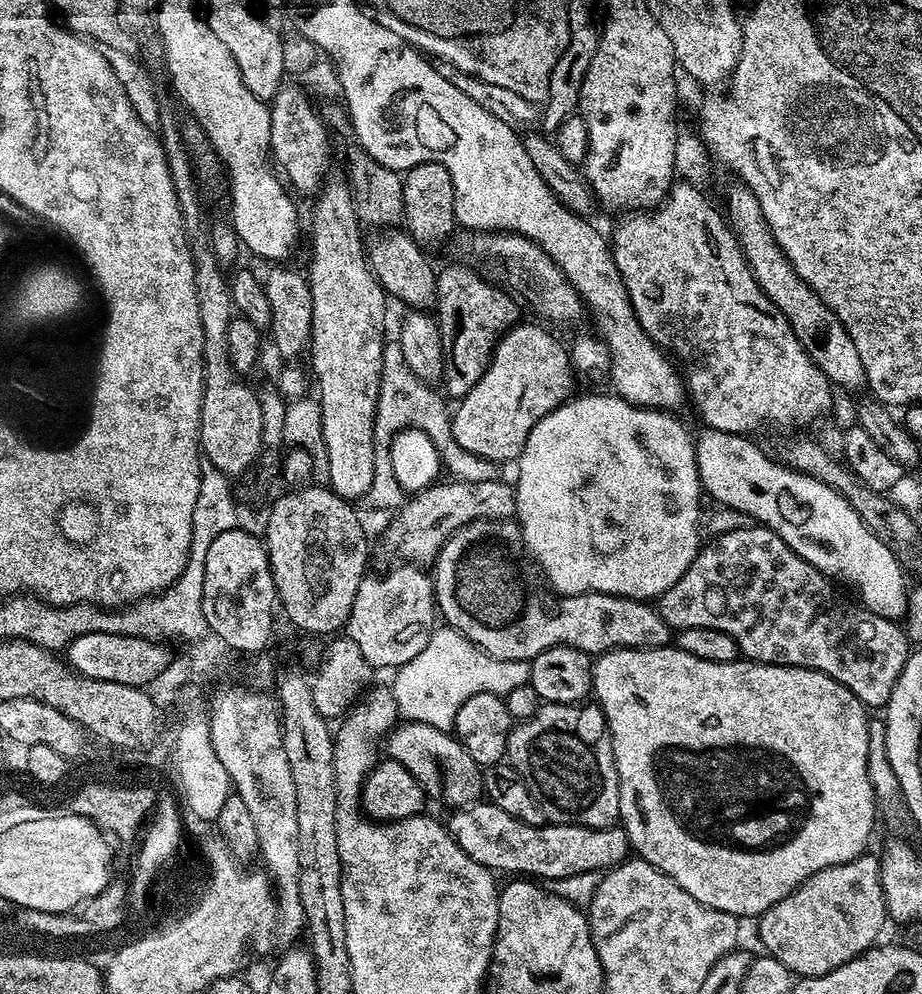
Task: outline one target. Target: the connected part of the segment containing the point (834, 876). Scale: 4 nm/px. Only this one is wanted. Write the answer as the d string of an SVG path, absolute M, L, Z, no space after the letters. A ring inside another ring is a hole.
M862 854L850 862L818 870L818 874L799 884L789 896L782 898L782 902L766 910L758 920L760 940L764 943L763 951L775 960L780 960L789 972L803 978L826 974L873 947L881 939L880 931L883 930L884 920L887 921L889 915L880 881L879 859L875 855L868 855Z

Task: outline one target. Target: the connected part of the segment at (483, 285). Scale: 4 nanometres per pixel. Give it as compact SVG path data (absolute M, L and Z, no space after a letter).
M452 264L445 272L441 271L437 275L434 316L440 326L445 354L442 388L455 398L463 398L480 381L482 374L492 363L492 353L496 351L500 337L521 319L520 308L512 301L510 293L495 288L490 281L483 280L474 269L467 268L464 264Z

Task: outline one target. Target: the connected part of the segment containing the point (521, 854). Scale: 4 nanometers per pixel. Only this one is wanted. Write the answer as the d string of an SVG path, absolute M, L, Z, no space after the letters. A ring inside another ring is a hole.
M487 802L455 809L451 815L446 820L450 835L462 846L462 850L466 850L466 854L470 854L470 858L474 858L474 862L497 873L516 872L512 874L523 874L547 882L570 878L583 872L600 874L623 864L630 856L628 835L620 826L587 828L577 824L551 822L530 826L526 822L518 822L518 818L510 818L506 810L498 810L498 806Z

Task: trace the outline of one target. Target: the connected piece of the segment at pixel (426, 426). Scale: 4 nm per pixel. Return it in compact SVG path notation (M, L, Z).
M392 338L385 341L383 346L383 356L382 356L382 370L380 371L380 392L379 392L379 402L376 407L375 416L375 436L379 443L384 444L384 441L390 439L394 434L398 433L400 430L406 428L416 428L422 430L428 437L430 437L432 445L437 452L437 455L441 459L441 463L453 479L468 481L468 482L486 482L494 481L499 479L501 472L499 468L499 463L497 461L492 461L488 459L482 459L480 455L476 452L466 451L462 446L457 443L457 440L453 434L451 415L444 410L438 412L432 412L429 408L430 402L425 398L423 394L423 387L420 380L410 370L410 366L406 363L406 358L403 357L402 346L399 339Z

